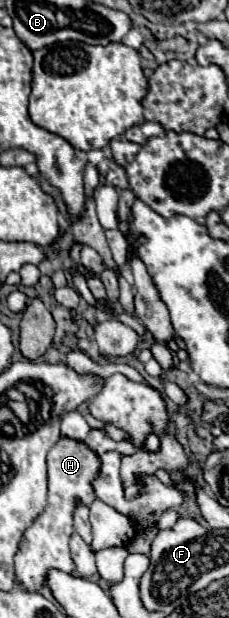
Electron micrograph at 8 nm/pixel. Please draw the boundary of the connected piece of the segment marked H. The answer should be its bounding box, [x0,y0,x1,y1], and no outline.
[16,437,100,589]

